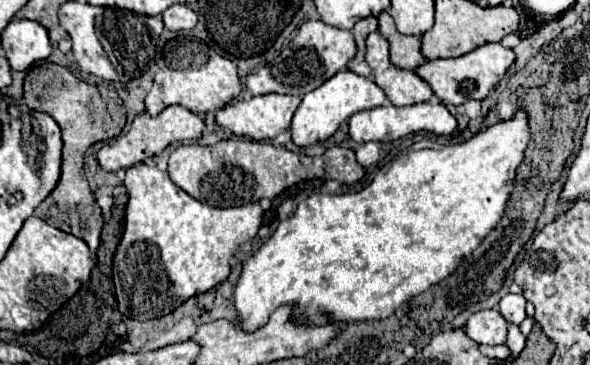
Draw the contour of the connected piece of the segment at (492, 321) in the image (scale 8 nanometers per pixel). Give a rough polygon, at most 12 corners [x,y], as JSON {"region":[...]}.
{"region":[[498,309],[474,313],[464,331],[484,345],[506,341]]}

